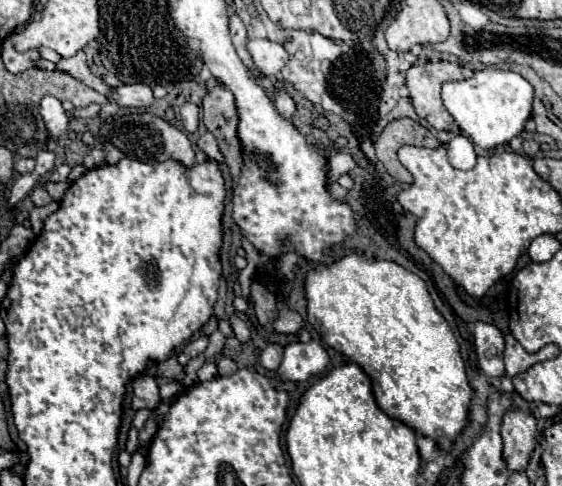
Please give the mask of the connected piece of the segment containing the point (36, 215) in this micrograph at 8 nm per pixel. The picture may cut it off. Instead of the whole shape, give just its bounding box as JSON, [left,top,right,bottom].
[30,201,60,235]

